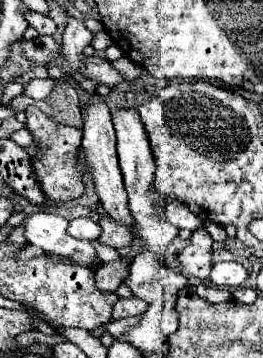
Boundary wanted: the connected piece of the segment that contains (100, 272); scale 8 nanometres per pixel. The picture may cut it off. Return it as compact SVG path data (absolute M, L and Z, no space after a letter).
M122 258L120 262L102 264L100 268L96 268L94 270L96 288L100 292L116 292L118 286L124 282L126 274L128 274L128 266L130 266L130 260L128 258Z

